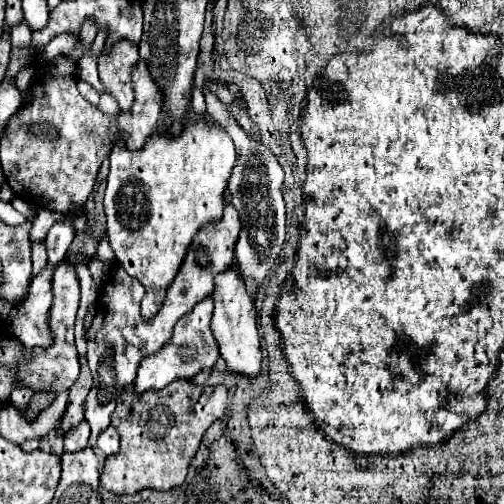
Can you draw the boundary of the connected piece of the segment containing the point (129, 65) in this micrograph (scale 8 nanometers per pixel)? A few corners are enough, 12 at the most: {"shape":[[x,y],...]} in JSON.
{"shape":[[120,40],[98,58],[100,80],[124,112],[132,108],[138,46]]}

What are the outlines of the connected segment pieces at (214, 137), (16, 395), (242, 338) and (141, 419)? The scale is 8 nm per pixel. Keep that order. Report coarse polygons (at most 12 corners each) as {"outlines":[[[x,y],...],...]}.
{"outlines":[[[208,118],[110,154],[118,264],[160,310],[236,152]],[[14,386],[12,405],[20,412],[28,406],[32,398],[30,388]],[[236,268],[216,276],[212,332],[228,370],[262,374],[256,310]],[[224,386],[124,390],[112,494],[184,484]]]}

